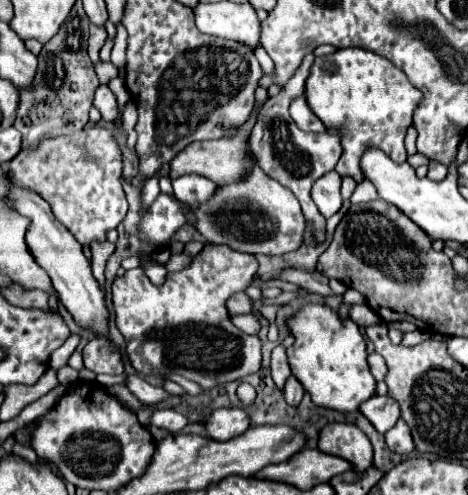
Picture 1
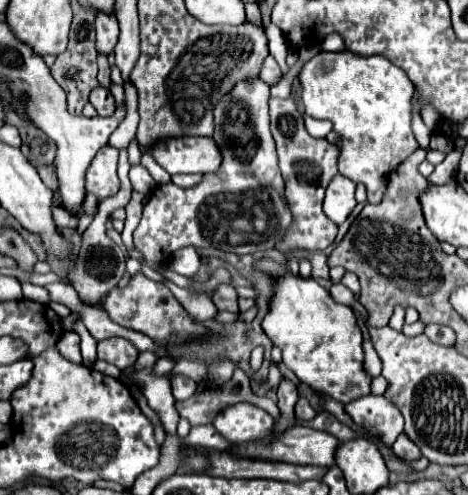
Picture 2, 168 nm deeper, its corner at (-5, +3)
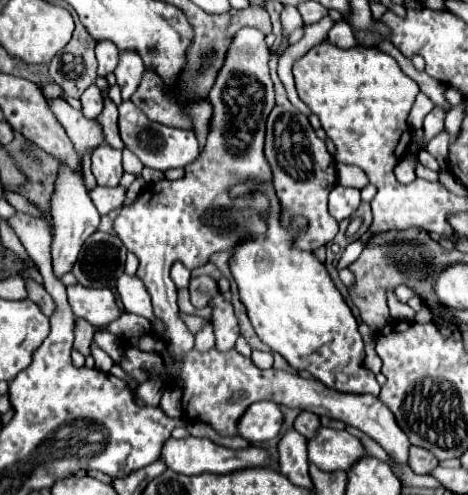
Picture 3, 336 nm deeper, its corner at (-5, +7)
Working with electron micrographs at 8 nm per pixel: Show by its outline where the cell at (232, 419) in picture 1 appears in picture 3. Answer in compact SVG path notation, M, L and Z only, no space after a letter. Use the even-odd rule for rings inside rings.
M257 401L237 421L237 433L249 443L277 439L283 429L283 413L273 401Z

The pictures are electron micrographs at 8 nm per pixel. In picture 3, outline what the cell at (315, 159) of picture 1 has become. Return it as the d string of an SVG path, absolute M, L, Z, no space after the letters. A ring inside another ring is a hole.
M271 73L275 85L275 107L267 119L267 137L265 137L265 155L273 169L273 185L281 203L281 225L289 225L293 217L307 219L307 227L297 233L293 239L295 249L315 251L333 241L337 235L337 221L327 211L327 195L337 183L335 161L329 155L325 143L315 135L309 119L291 105L287 99L285 87L279 81L277 73Z

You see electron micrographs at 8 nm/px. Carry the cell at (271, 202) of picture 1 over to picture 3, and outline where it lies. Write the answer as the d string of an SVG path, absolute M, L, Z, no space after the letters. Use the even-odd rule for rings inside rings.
M245 27L229 47L229 59L221 69L209 103L213 117L201 157L185 167L185 177L179 181L161 179L153 187L143 189L137 201L121 209L115 219L115 231L127 251L139 259L137 277L143 279L151 293L151 303L157 319L165 325L165 343L175 359L185 357L193 349L193 335L181 321L177 307L177 288L170 277L171 265L181 259L187 269L201 267L217 251L233 251L249 237L259 237L267 231L267 213L271 203L265 195L253 193L247 197L229 197L229 189L247 181L273 181L269 161L265 157L265 121L275 105L273 83L269 79L269 49L265 35L259 29Z

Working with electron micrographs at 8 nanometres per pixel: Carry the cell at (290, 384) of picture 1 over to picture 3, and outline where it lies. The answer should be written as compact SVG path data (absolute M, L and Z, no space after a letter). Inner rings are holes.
M301 411L301 413L297 415L293 427L295 427L303 437L309 439L309 437L313 437L315 429L319 427L319 417L317 417L315 413L311 413L311 411Z

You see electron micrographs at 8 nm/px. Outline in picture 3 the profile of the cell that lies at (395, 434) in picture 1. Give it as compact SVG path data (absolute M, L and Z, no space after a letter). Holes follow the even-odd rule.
M409 447L409 467L419 473L419 475L427 475L439 461L433 457L433 453L429 453L427 449L421 447Z

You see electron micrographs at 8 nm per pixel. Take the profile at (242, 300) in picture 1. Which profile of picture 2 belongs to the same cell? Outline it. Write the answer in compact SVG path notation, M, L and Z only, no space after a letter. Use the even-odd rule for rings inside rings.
M217 285L213 295L211 295L211 301L215 303L215 307L219 311L233 311L237 313L237 293L231 285Z

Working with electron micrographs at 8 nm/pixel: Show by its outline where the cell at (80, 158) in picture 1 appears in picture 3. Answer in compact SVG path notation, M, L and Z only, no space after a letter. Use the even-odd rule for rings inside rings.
M99 145L91 155L91 171L101 187L117 187L123 175L121 167L121 151L111 145Z

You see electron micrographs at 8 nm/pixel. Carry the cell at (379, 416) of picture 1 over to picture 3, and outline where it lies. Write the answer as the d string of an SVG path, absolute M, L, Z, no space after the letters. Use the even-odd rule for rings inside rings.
M143 335L139 339L131 339L125 343L125 361L121 361L121 367L137 379L137 383L143 383L147 379L147 371L159 375L163 381L169 381L169 375L175 379L181 377L183 381L183 411L187 419L209 423L219 435L237 435L235 423L245 409L255 401L275 401L283 403L287 407L299 407L321 415L327 415L331 419L339 419L345 425L351 425L365 435L369 435L373 441L377 441L395 461L405 463L407 461L407 449L409 439L399 429L391 409L375 395L349 395L339 393L333 389L327 389L323 383L313 379L303 379L285 371L275 369L259 369L251 363L251 359L245 359L235 349L221 353L217 349L211 349L207 353L191 351L189 357L183 361L175 361L163 339L155 339L151 335Z

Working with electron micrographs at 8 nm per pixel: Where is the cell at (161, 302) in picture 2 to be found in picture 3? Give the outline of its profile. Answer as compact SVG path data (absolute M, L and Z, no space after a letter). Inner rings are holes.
M69 285L67 297L73 313L87 319L93 327L103 327L121 317L121 309L115 303L111 289L89 289L83 285Z

